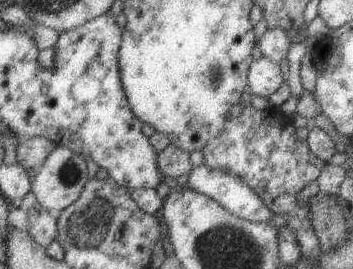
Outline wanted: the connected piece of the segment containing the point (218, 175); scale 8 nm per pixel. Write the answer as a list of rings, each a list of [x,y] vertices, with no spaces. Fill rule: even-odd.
[[[200,164],[191,168],[185,185],[193,191],[207,195],[209,199],[213,199],[241,219],[272,223],[270,219],[274,213],[253,193],[253,189],[245,186],[241,177]]]

